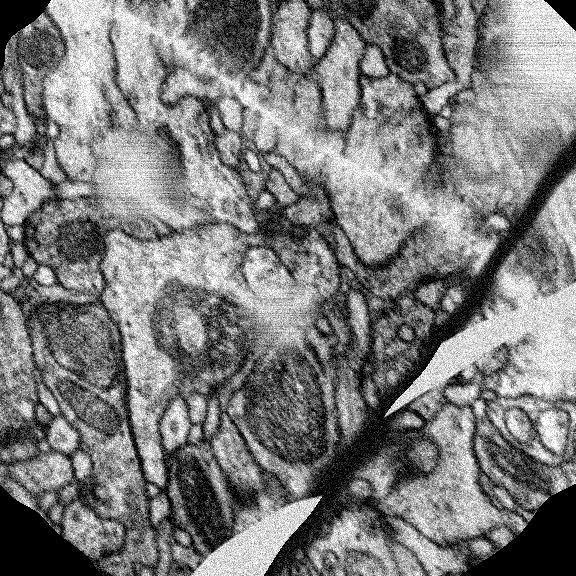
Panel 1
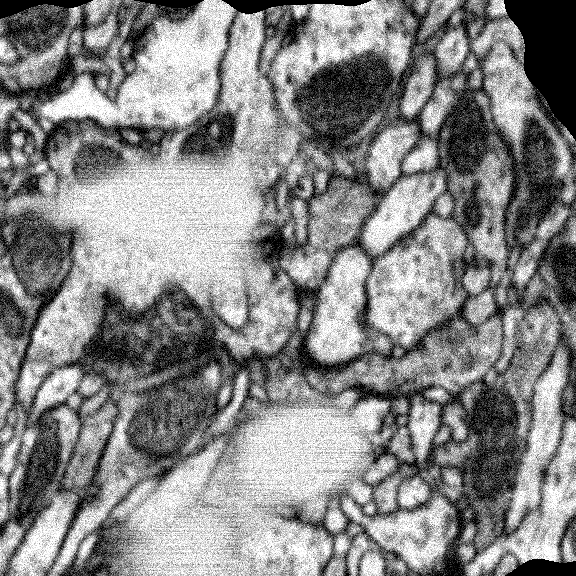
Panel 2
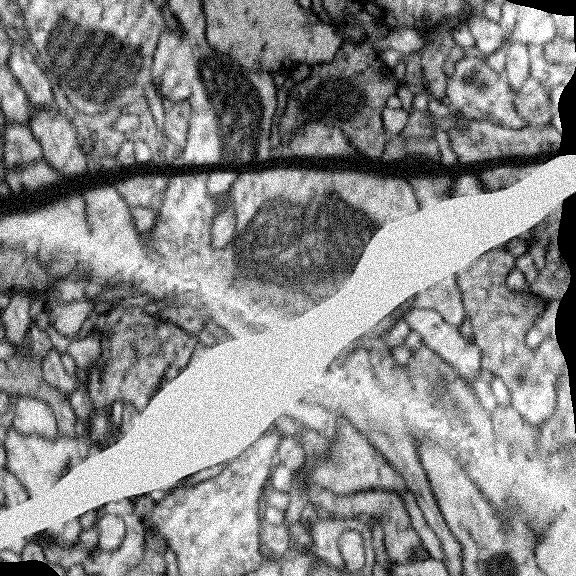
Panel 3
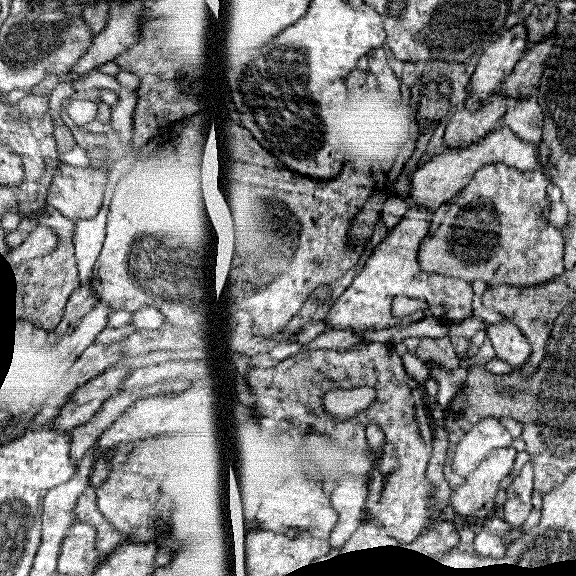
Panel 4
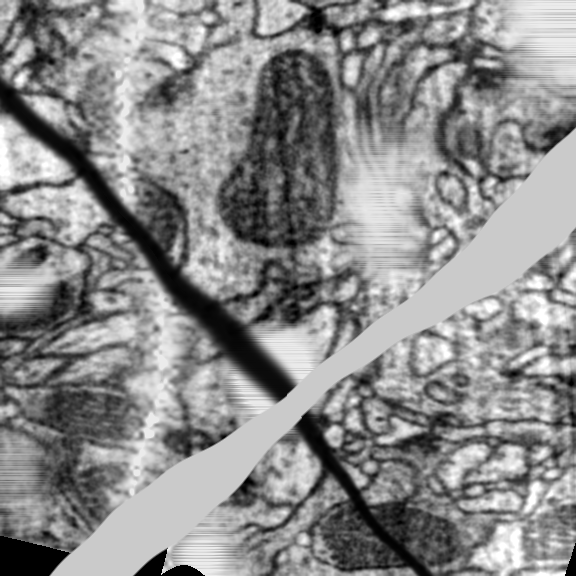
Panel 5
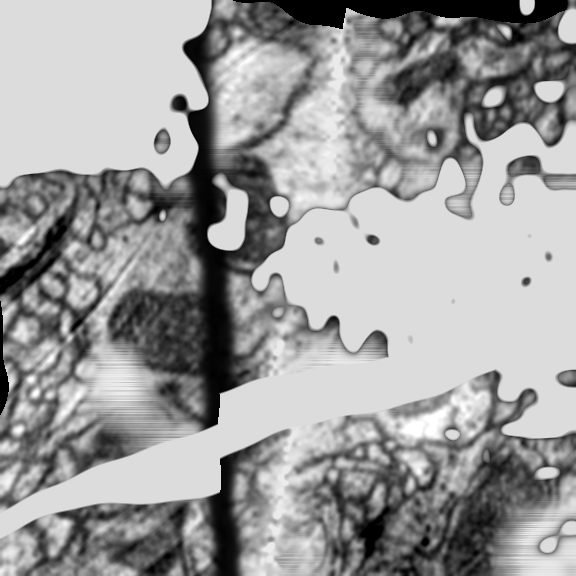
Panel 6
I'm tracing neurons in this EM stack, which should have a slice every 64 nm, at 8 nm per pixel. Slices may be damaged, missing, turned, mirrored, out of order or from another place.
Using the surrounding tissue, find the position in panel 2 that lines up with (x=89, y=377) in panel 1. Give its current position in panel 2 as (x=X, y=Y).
(x=27, y=287)

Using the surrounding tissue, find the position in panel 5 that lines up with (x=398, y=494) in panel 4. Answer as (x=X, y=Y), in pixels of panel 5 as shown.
(x=522, y=406)

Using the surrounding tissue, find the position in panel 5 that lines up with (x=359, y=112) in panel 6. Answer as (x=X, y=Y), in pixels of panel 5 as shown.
(x=54, y=243)

